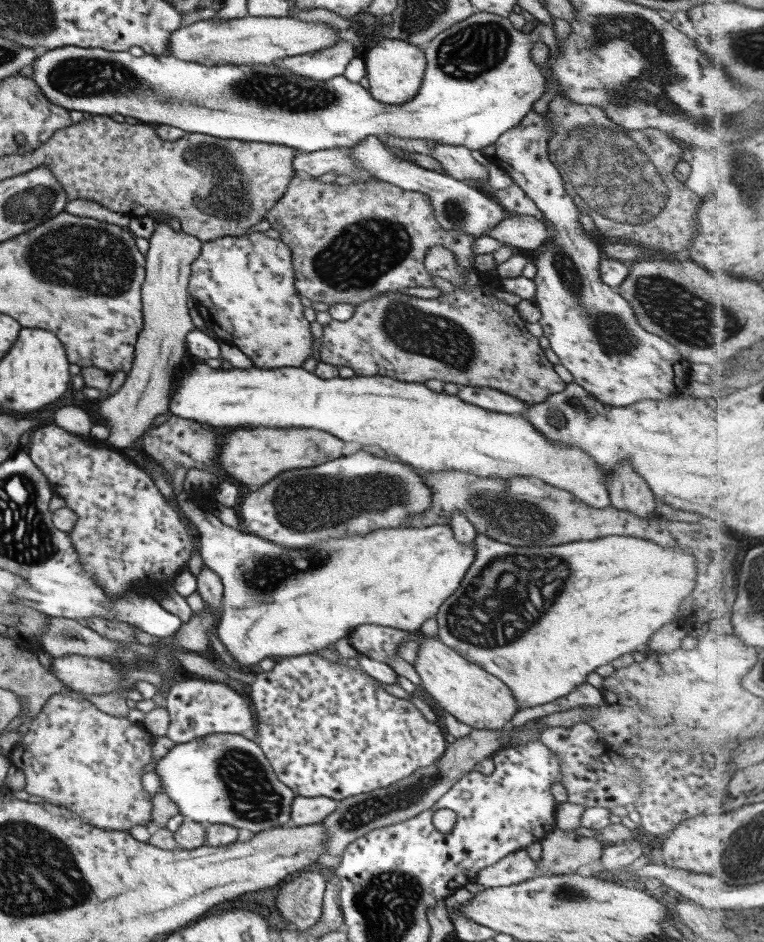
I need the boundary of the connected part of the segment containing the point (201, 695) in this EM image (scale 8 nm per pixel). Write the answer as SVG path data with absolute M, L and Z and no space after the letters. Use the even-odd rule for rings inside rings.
M202 679L175 681L166 699L170 719L167 737L182 744L209 734L242 734L254 730L257 725L250 704L248 698L226 683Z

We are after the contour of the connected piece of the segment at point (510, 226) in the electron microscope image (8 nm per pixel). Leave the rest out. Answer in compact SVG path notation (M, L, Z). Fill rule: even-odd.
M518 214L506 217L484 236L504 242L505 245L512 246L515 251L520 248L536 250L540 246L546 246L550 241L549 229L546 222L536 217Z

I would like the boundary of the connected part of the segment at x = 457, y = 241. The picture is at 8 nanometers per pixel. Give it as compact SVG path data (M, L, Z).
M294 176L288 185L287 191L282 195L282 198L264 215L263 220L269 222L273 228L280 233L280 242L288 245L293 252L293 265L295 272L295 287L299 294L306 296L314 302L324 302L329 306L334 304L352 304L358 305L361 302L366 302L371 298L378 295L387 294L388 292L399 292L402 288L410 288L414 286L424 286L430 288L434 286L432 277L425 268L425 256L427 250L431 246L445 246L457 259L457 263L461 268L470 269L475 264L475 257L477 254L473 251L474 240L472 235L468 233L460 233L460 231L448 231L440 228L438 221L434 216L435 210L433 209L430 197L423 192L412 192L411 190L402 190L399 186L394 186L389 182L382 180L367 180L366 182L356 182L348 184L347 186L336 185L336 183L322 183L316 177L301 178Z

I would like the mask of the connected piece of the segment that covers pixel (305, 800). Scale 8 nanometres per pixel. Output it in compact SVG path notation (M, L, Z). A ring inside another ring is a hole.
M296 795L291 804L288 825L299 827L320 823L330 816L337 806L339 806L339 801L329 799L327 796L303 797Z

